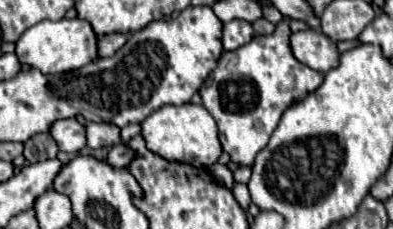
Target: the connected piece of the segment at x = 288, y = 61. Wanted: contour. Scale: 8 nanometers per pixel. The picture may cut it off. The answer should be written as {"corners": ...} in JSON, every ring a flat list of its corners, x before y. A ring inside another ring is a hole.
{"corners":[[283,17,271,35,255,35,243,47,223,53,217,69,199,89,203,107,207,107,219,125,223,149,231,155,231,161,239,165,253,165,257,153,267,147,271,131,275,131,283,111,305,99,323,83,323,73,313,71,295,59,289,41,289,21,289,17],[257,121,263,123,263,129,253,127]]}

